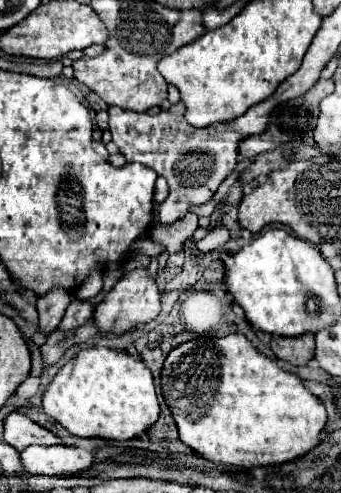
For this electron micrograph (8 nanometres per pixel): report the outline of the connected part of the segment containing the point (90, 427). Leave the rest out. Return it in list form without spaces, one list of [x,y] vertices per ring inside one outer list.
[[[92,347],[82,349],[48,383],[42,409],[64,429],[78,437],[132,439],[156,423],[160,407],[154,393],[154,379],[142,359],[130,353]]]

